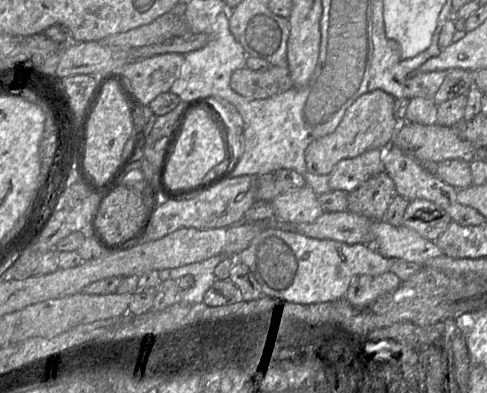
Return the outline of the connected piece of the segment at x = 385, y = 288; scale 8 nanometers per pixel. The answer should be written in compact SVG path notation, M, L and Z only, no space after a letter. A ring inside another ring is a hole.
M393 272L369 276L355 277L345 295L345 299L353 306L367 306L386 293L397 289L402 280Z

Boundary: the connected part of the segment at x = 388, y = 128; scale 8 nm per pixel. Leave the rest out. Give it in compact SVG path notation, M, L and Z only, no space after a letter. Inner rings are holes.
M376 89L361 95L346 111L334 132L313 140L305 150L307 172L329 175L335 165L344 159L357 157L371 149L387 149L393 144L400 122L394 116L395 98Z

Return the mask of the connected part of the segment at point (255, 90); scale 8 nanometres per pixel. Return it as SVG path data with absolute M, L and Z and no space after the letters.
M271 66L266 71L254 71L248 67L235 70L230 79L231 88L247 99L266 99L286 92L293 87L288 67Z

